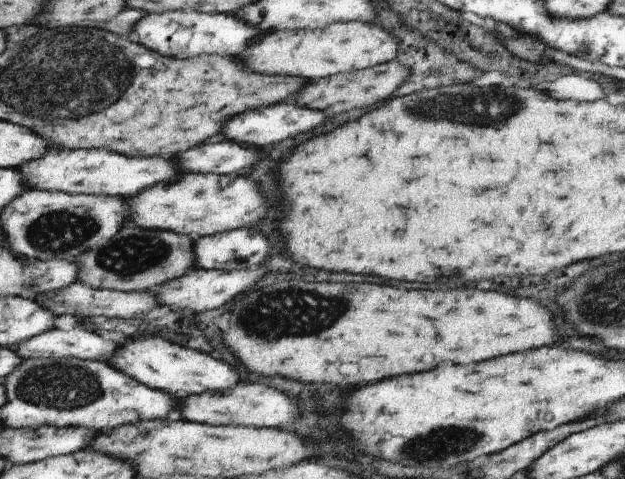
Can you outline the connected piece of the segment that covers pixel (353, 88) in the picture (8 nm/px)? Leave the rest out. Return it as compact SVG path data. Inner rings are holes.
M393 59L387 63L383 62L361 70L339 73L329 76L328 78L311 81L307 80L303 87L297 91L297 93L299 93L297 103L292 104L297 105L297 107L304 107L305 109L311 108L313 111L321 111L321 113L325 113L325 115L337 115L337 113L341 113L341 111L363 109L363 107L371 107L371 105L375 105L375 103L385 101L385 99L387 99L387 97L389 98L389 95L391 95L391 93L393 93L409 75L411 75L411 71L409 71L405 65L401 65L401 63L397 63L397 61Z

